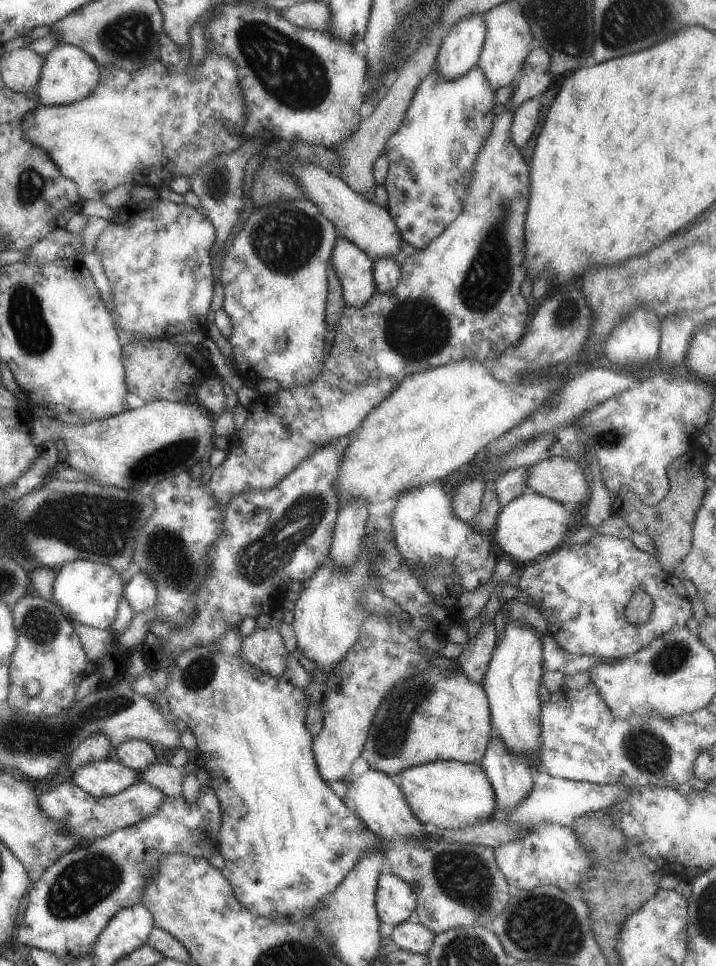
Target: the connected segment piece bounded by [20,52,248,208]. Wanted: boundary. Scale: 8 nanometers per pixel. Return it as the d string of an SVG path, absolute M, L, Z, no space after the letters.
M205 52L195 70L193 72L187 72L187 74L186 67L188 66L188 62L185 61L184 58L181 62L179 72L173 72L173 74L167 73L166 68L161 64L159 58L157 61L153 60L151 63L141 65L136 71L119 70L111 65L103 68L99 67L99 82L93 89L93 92L90 92L84 99L66 105L44 105L40 103L39 105L35 105L33 110L27 112L26 116L20 122L23 138L32 145L43 149L49 160L56 166L59 174L76 184L78 195L85 208L88 208L94 200L101 199L104 194L107 194L115 186L125 184L125 182L132 185L147 185L156 189L168 186L168 190L164 193L165 199L162 200L169 200L171 202L171 198L173 198L174 203L174 200L176 198L178 199L178 197L175 196L177 193L171 191L170 179L181 175L188 179L202 164L209 162L213 156L219 153L231 152L248 139L242 132L242 126L244 124L242 95L240 94L240 88L236 84L235 65L232 64L231 60L227 57L220 57L219 55Z

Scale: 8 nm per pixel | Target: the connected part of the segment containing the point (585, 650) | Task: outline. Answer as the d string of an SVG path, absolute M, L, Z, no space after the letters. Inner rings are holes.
M595 534L587 540L587 542L571 544L563 543L557 549L547 553L546 555L536 558L536 561L529 566L522 567L522 574L519 577L519 581L516 586L525 596L531 598L533 606L545 617L547 626L545 634L549 635L555 642L563 649L565 652L568 652L572 655L587 655L592 657L600 658L601 660L611 661L612 659L622 659L623 657L628 657L630 654L637 652L639 649L642 649L644 646L647 646L652 640L659 638L662 634L665 634L668 630L673 629L674 627L681 628L689 624L693 619L693 604L690 602L687 596L687 592L683 587L681 580L678 580L673 574L665 575L665 572L661 570L659 561L650 554L646 552L641 552L637 550L635 546L632 545L632 542L627 539L618 539L609 535L604 534ZM636 590L642 590L644 593L648 594L648 597L651 599L652 608L650 615L647 617L645 622L634 624L625 621L624 617L624 608L627 601L631 598L631 595Z

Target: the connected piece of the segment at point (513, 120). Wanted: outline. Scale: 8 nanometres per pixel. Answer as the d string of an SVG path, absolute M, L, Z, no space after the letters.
M533 97L513 108L510 118L510 139L518 149L525 146L525 140L529 140L535 130L539 118L539 106L537 97Z

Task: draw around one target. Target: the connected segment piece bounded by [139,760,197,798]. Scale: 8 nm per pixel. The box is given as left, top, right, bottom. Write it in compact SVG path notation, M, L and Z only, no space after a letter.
M193 760L179 767L154 762L139 773L139 780L158 788L166 797L179 797L183 778L196 770Z

